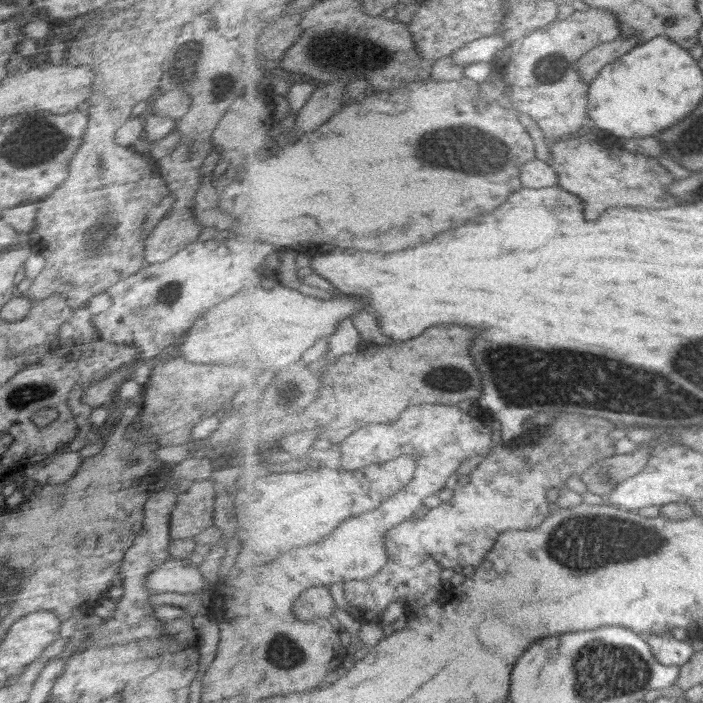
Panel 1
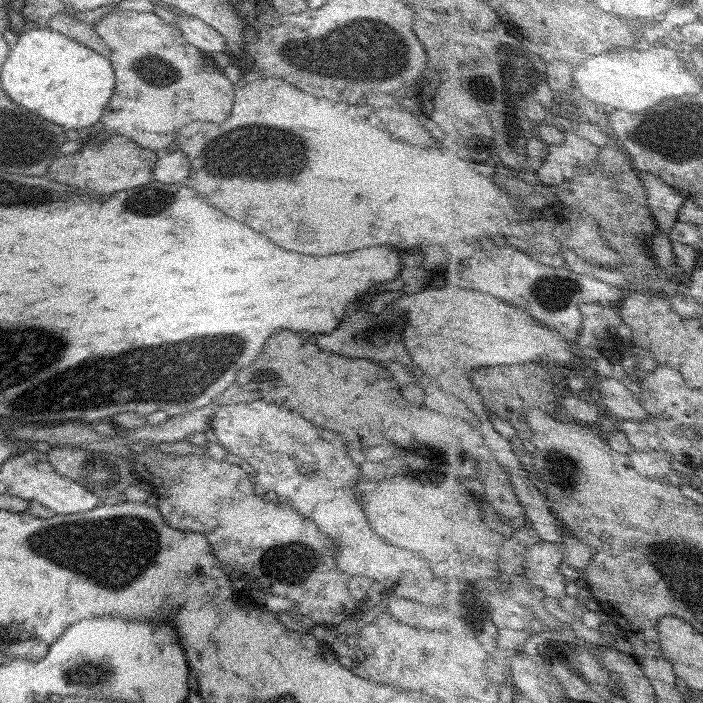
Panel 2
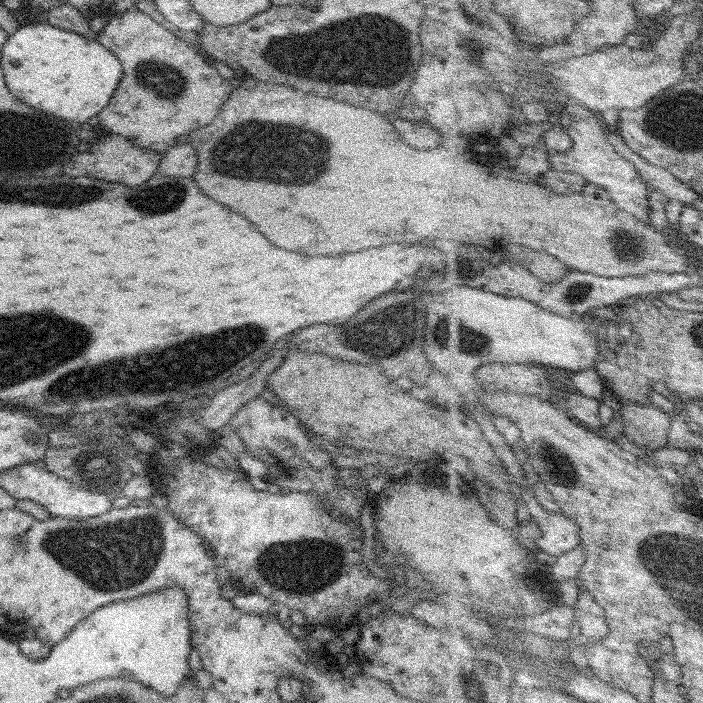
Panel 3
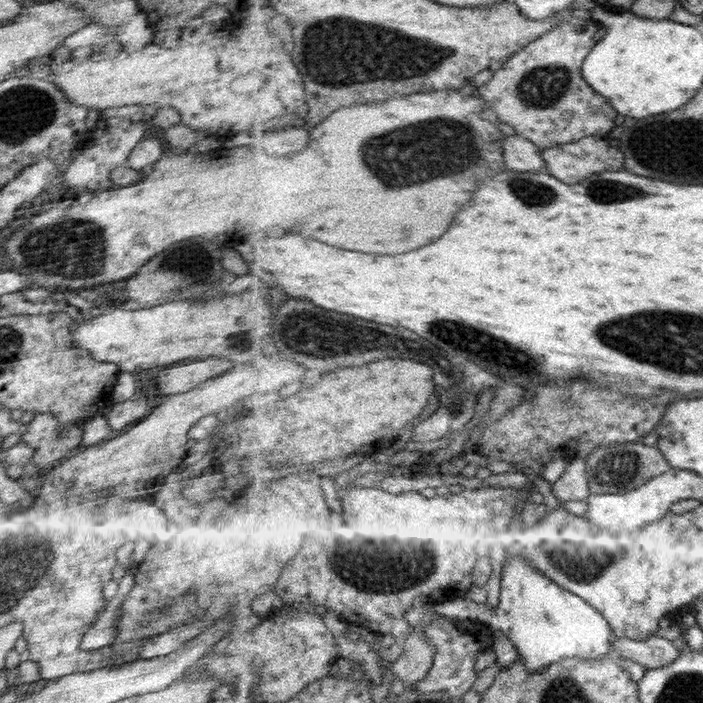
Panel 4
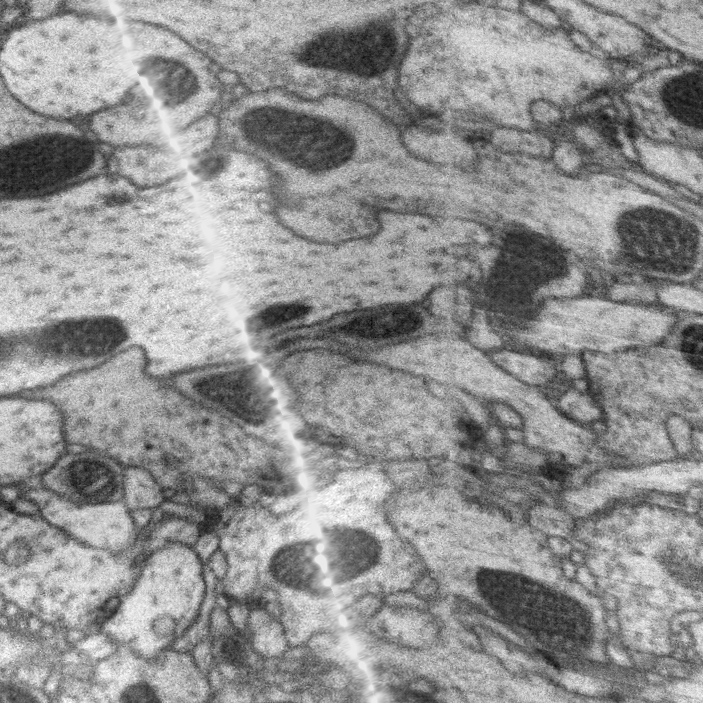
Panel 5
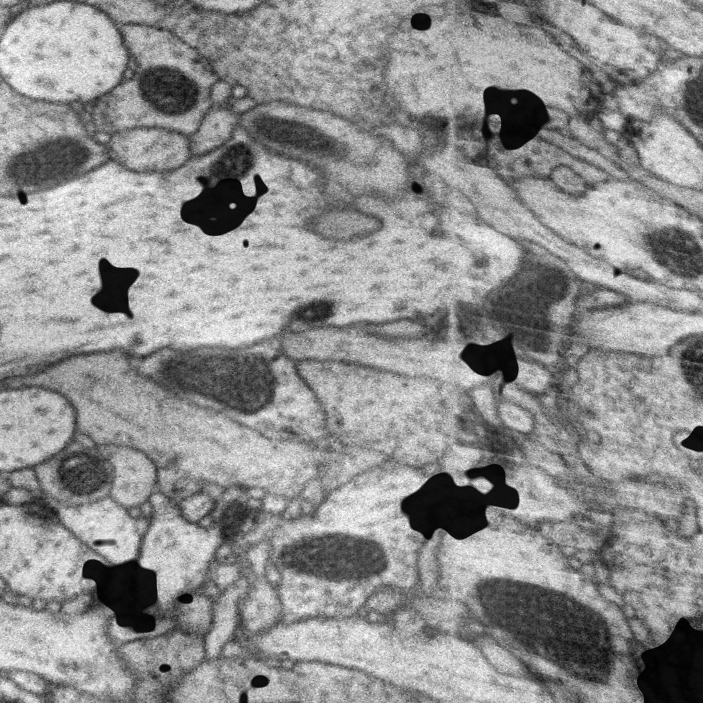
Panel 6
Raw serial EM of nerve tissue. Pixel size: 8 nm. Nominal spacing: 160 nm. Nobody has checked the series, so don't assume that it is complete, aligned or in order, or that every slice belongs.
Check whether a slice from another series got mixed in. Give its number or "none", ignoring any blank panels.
none

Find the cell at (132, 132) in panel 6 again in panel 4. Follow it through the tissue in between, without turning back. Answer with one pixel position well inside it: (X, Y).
(571, 162)

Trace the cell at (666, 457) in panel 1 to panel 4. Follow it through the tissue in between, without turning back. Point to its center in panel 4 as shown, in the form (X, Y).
(647, 504)

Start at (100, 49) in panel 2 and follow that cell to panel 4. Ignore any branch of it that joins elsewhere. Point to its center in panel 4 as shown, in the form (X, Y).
(656, 3)

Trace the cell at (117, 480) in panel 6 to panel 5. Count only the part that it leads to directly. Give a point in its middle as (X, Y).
(141, 491)

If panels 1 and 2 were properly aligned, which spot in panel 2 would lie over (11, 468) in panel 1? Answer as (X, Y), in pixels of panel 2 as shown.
(691, 468)

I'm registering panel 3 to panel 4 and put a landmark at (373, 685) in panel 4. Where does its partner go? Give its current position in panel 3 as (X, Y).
(322, 685)

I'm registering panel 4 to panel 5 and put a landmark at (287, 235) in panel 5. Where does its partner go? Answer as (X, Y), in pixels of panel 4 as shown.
(419, 243)

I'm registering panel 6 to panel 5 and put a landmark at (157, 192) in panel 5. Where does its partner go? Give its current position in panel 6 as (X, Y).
(153, 184)

